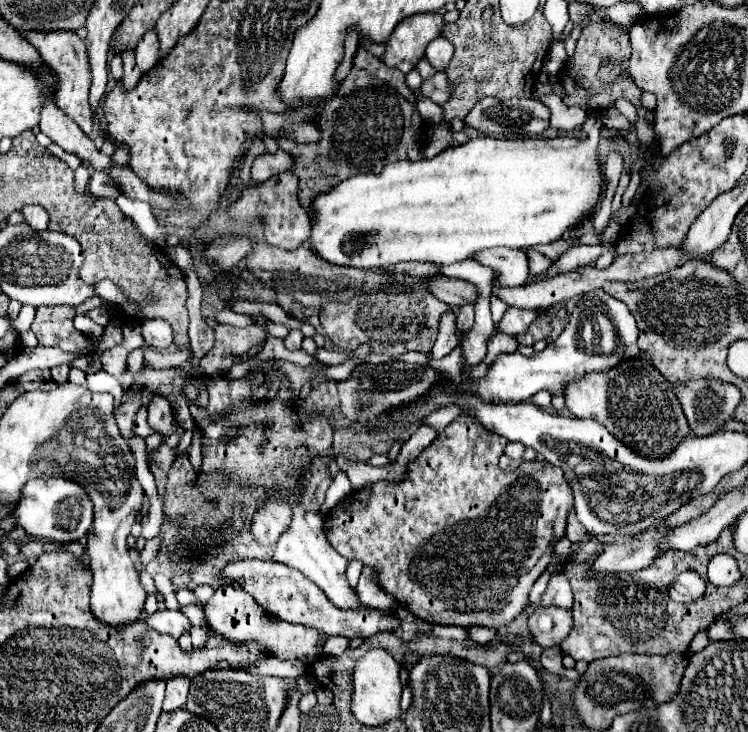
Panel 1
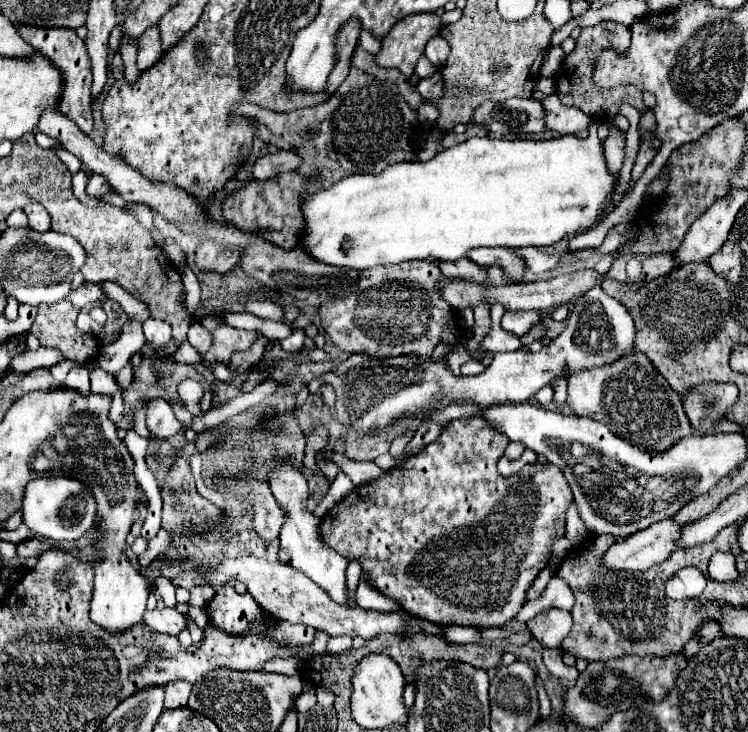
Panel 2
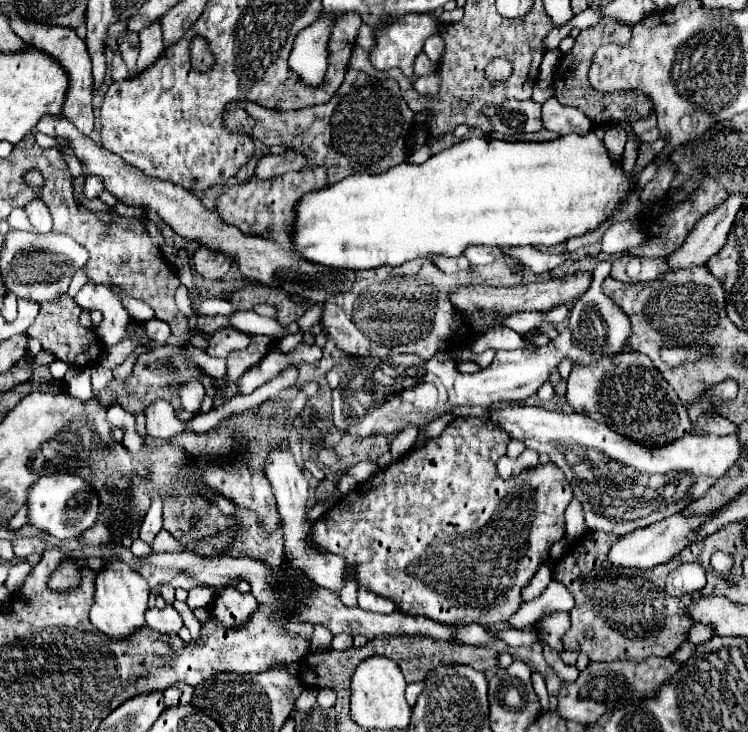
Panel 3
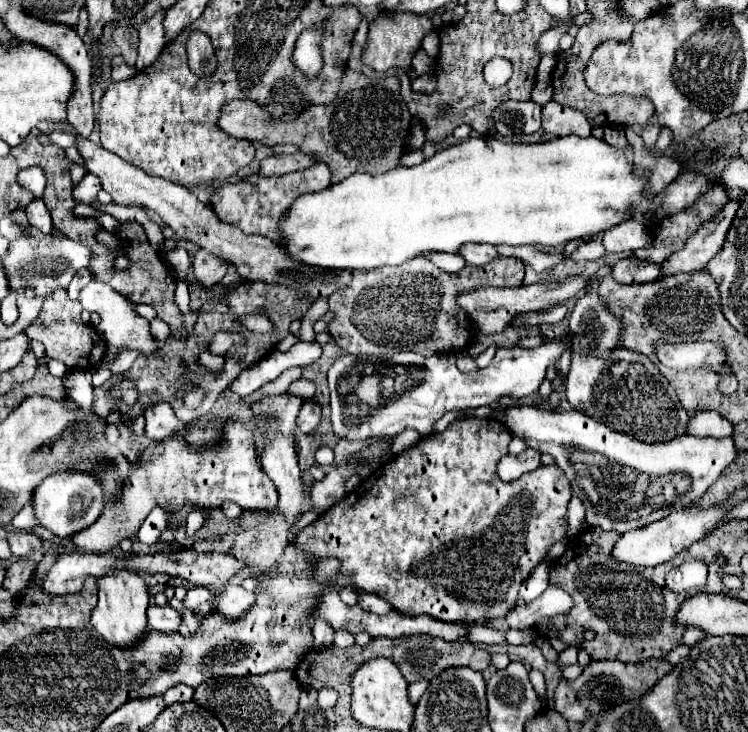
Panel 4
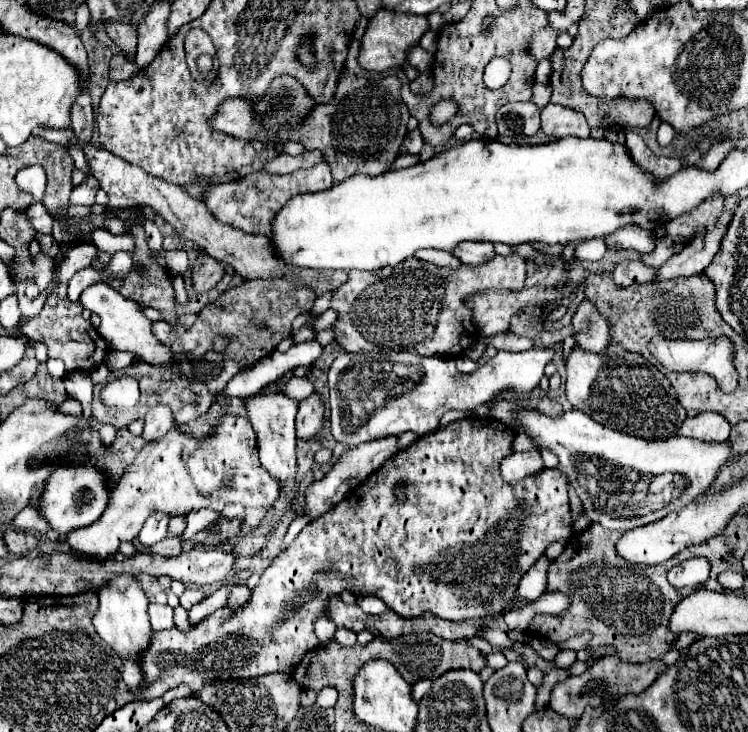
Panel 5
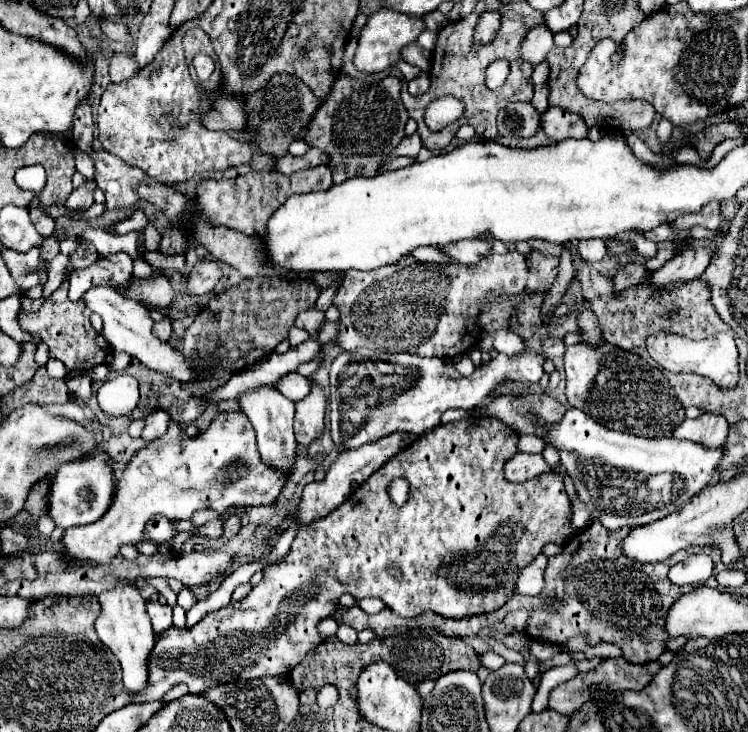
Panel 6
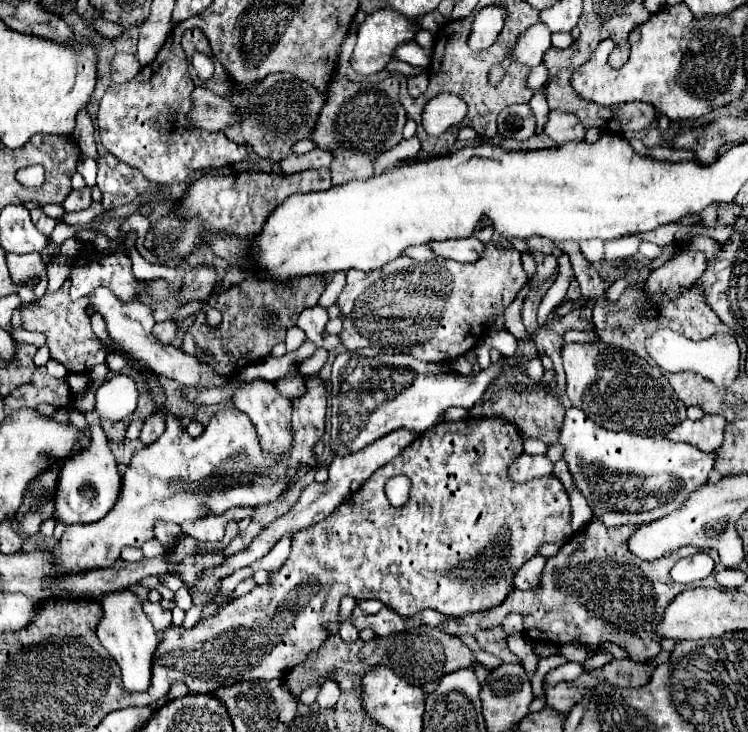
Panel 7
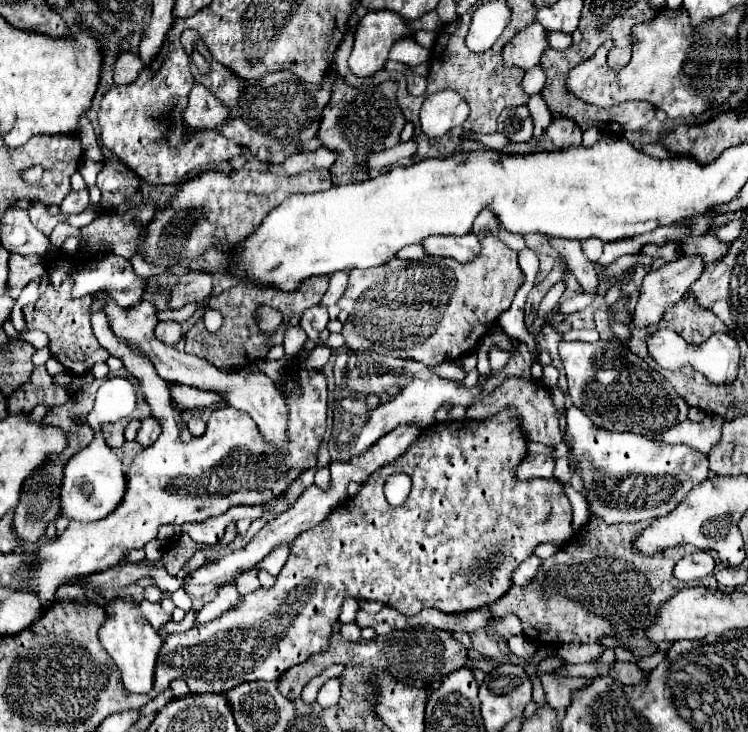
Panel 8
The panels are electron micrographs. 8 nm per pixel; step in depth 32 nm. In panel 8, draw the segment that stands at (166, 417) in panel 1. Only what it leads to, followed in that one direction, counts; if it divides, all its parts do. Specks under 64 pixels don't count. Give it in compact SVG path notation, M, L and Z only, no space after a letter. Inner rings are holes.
M152 416L144 418L140 428L138 428L138 434L136 434L136 442L142 446L142 448L148 448L150 444L156 442L156 438L160 436L160 424L156 424L156 420L152 420Z

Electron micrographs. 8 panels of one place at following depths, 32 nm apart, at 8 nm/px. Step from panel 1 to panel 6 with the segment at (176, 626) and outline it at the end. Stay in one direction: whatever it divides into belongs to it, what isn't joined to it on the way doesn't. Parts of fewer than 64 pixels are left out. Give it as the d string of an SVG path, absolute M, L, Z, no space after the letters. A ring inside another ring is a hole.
M148 602L146 612L152 620L154 632L164 632L166 628L172 626L172 608L170 606L162 606L160 602Z

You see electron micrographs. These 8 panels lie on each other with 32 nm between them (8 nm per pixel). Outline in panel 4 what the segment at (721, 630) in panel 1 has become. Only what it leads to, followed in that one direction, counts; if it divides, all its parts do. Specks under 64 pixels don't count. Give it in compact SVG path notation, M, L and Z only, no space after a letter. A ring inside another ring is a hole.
M688 628L688 630L684 632L684 636L682 636L682 644L692 646L692 644L698 644L700 640L704 640L704 638L706 638L706 634L704 634L702 630L698 630L698 628Z

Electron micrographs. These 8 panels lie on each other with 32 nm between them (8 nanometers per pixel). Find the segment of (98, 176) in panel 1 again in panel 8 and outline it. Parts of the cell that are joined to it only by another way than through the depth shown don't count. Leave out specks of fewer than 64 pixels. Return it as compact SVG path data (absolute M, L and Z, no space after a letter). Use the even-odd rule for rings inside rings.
M80 190L80 192L70 192L64 200L62 200L62 204L60 204L60 212L62 214L80 214L82 210L86 210L86 206L88 206L88 190Z

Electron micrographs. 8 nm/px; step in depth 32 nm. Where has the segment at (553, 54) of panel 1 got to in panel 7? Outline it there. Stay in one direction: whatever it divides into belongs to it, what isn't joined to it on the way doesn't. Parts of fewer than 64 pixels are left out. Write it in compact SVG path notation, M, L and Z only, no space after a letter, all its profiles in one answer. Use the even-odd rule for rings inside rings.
M538 64L536 68L530 70L530 74L528 74L528 78L526 78L526 88L530 88L532 92L536 92L536 90L544 88L546 80L548 80L548 72L546 72L544 64Z

